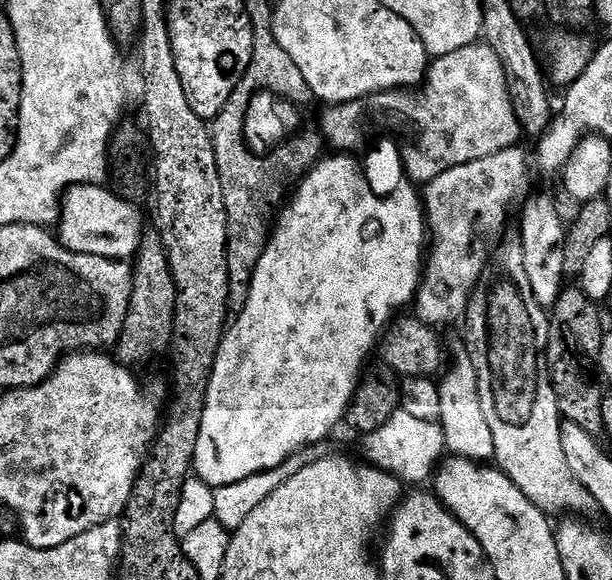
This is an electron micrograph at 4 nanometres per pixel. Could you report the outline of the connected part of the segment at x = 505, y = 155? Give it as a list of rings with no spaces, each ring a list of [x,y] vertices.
[[[513,148],[494,152],[494,156],[482,156],[482,160],[470,160],[470,164],[458,164],[458,168],[442,172],[442,176],[423,187],[422,201],[424,217],[428,223],[430,249],[426,254],[424,277],[420,279],[420,289],[416,291],[414,299],[415,317],[421,318],[433,328],[448,326],[451,322],[459,323],[463,319],[464,313],[468,311],[468,301],[484,276],[490,255],[505,233],[504,217],[508,214],[508,206],[515,204],[527,178],[524,154],[520,148]]]

